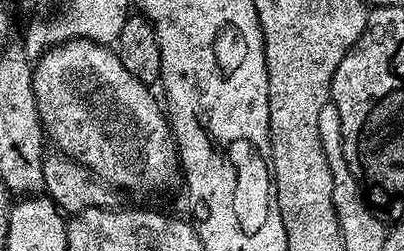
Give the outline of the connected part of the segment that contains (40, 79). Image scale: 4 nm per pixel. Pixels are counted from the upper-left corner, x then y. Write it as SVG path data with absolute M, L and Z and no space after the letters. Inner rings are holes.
M73 38L52 45L48 50L51 51L39 63L34 63L31 88L39 123L58 153L74 158L98 181L119 192L151 194L154 190L165 189L174 178L176 181L180 177L179 151L175 148L171 123L160 99L151 95L152 87L148 83L137 80L137 76L128 72L110 45L91 42L87 38Z

